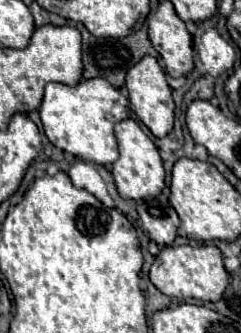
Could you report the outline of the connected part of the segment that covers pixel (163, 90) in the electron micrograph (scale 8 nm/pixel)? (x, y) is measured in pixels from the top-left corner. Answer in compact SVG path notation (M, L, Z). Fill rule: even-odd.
M146 55L142 57L130 71L126 73L126 89L130 93L130 107L138 115L138 119L152 131L154 137L166 137L172 131L174 125L174 101L172 101L172 89L166 83L166 75L160 67L160 63Z

